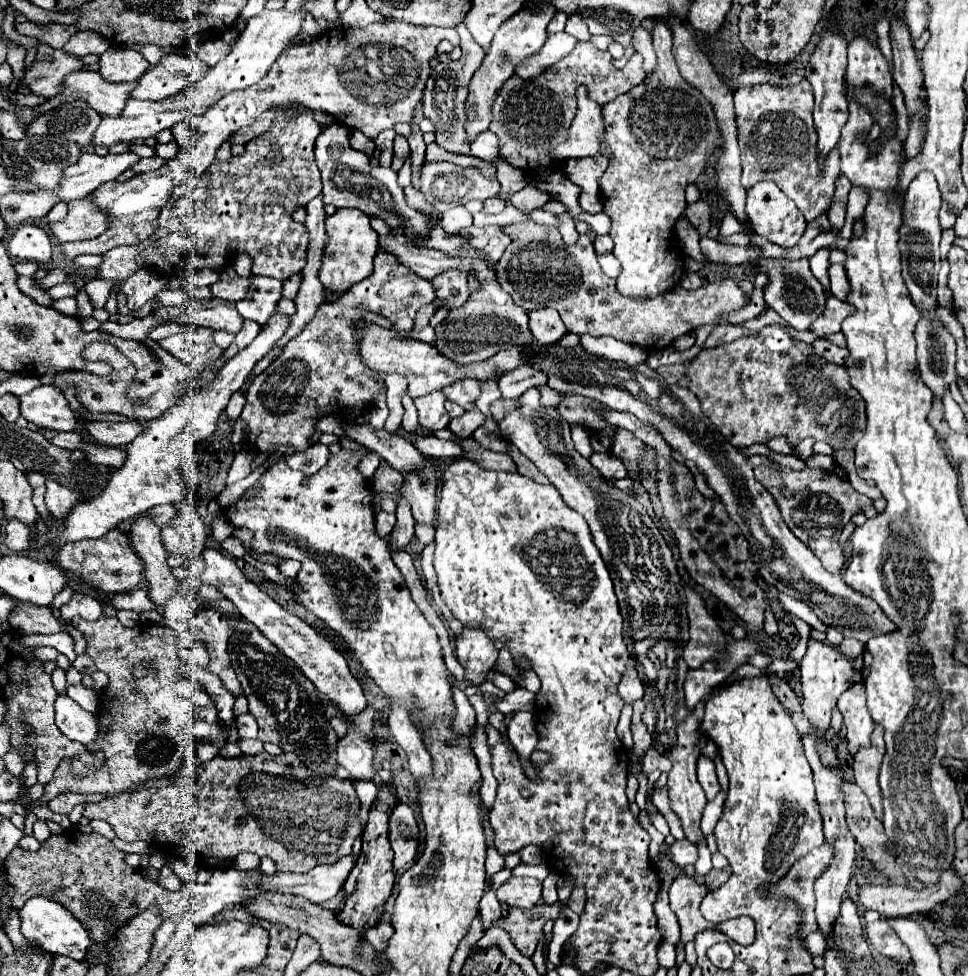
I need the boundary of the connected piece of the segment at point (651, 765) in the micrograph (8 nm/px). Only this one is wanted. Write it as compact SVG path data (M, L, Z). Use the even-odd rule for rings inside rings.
M653 747L645 753L643 761L641 761L641 767L643 767L643 773L649 775L653 771L671 771L671 761L667 757L663 757L661 753L657 753Z

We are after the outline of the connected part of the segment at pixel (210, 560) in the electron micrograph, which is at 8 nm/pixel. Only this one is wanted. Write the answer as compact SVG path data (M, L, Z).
M205 549L203 559L205 559L205 571L201 575L201 583L215 585L223 593L223 597L227 597L249 623L253 623L269 641L273 641L279 647L279 651L285 657L289 657L301 669L301 673L315 685L315 689L323 695L325 701L329 701L343 715L349 715L349 717L359 715L359 713L365 711L367 703L365 703L361 685L351 675L345 657L333 647L331 641L321 637L305 621L301 621L299 617L291 615L281 605L277 605L271 597L267 597L253 581L245 579L245 575L235 565L235 561L225 557L221 551Z

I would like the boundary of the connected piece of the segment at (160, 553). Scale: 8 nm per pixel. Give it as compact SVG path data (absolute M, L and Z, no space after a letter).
M141 517L131 525L131 543L135 553L145 563L143 575L147 579L149 599L157 605L157 611L163 613L163 605L181 589L181 583L173 577L171 567L167 565L161 529L147 517Z

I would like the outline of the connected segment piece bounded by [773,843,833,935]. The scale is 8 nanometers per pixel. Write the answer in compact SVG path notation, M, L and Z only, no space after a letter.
M823 843L821 847L813 849L809 855L801 857L783 877L783 881L779 881L779 885L773 889L779 897L799 903L803 911L803 931L801 931L803 935L817 931L817 921L813 913L815 909L813 883L817 881L817 877L821 877L823 869L827 869L827 865L831 863L831 857L833 857L831 845Z

